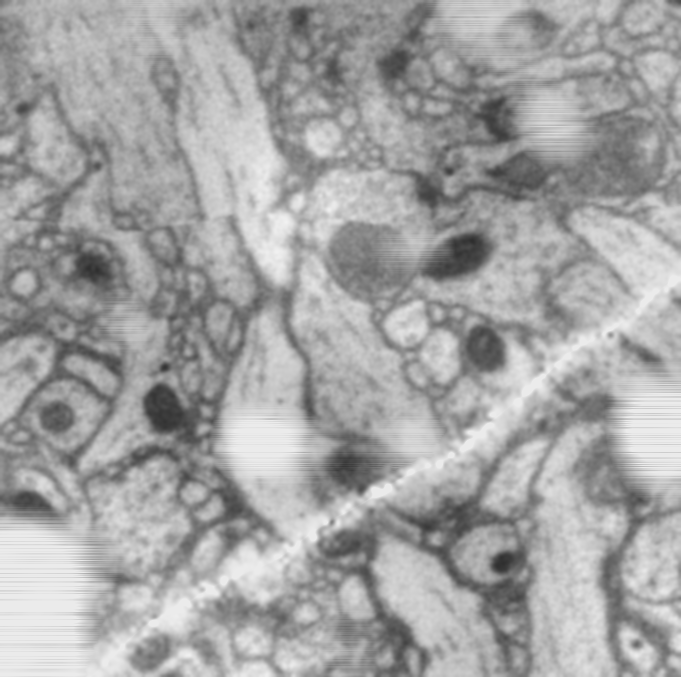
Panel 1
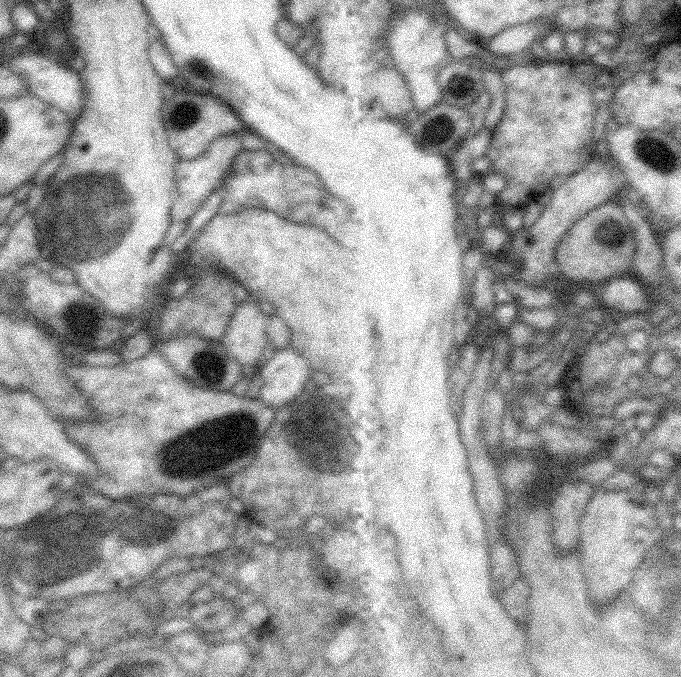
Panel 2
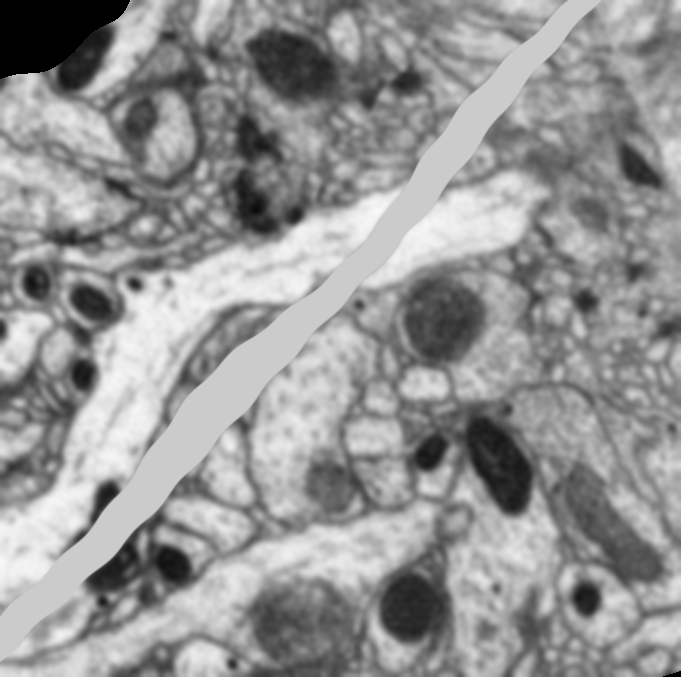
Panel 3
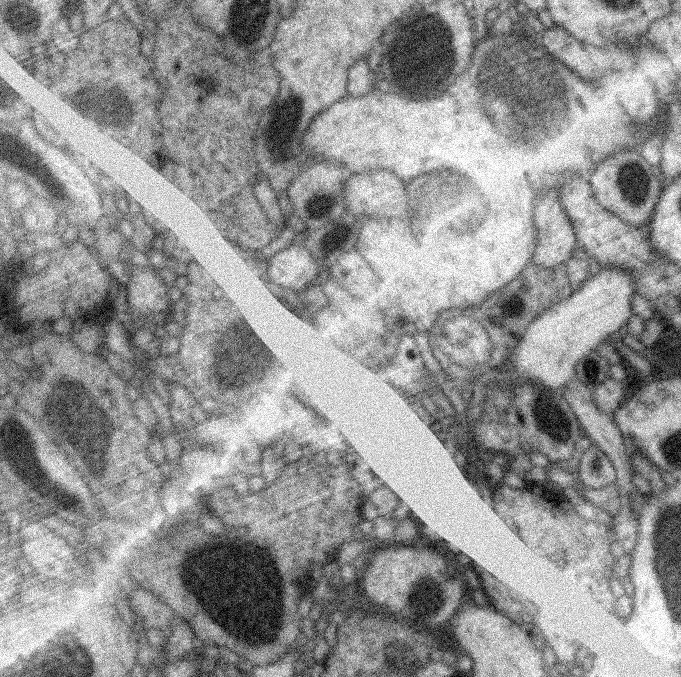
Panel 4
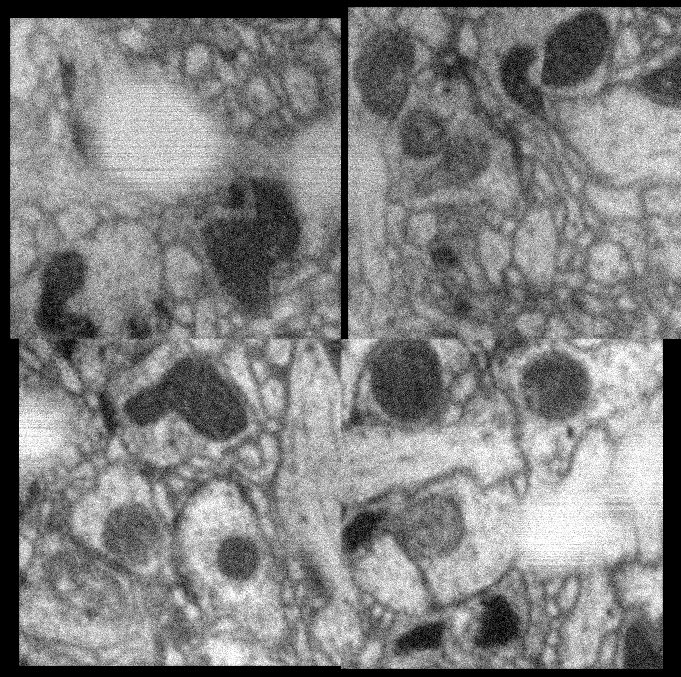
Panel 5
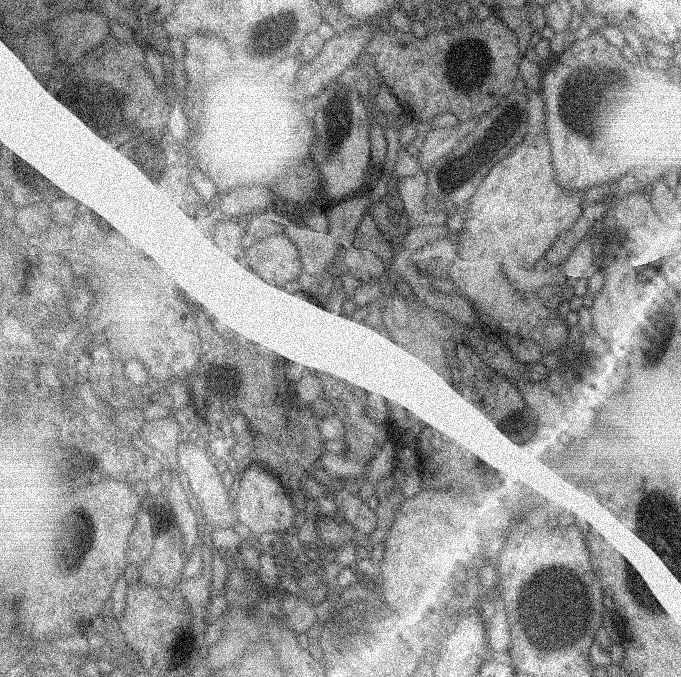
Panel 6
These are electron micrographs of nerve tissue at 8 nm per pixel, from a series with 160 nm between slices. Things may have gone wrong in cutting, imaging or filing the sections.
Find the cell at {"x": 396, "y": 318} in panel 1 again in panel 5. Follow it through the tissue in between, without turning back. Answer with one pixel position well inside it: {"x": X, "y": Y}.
{"x": 608, "y": 263}

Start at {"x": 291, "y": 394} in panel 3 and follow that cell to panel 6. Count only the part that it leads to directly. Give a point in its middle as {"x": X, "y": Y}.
{"x": 520, "y": 210}

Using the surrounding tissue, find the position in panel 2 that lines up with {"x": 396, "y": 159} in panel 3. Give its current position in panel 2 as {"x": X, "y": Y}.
{"x": 472, "y": 429}

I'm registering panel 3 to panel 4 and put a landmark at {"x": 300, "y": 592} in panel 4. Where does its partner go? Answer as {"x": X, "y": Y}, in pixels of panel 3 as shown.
{"x": 245, "y": 96}

